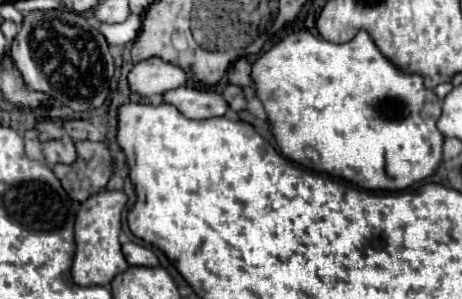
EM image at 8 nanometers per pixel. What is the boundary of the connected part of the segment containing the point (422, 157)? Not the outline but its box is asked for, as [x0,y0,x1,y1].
[250,30,444,190]

